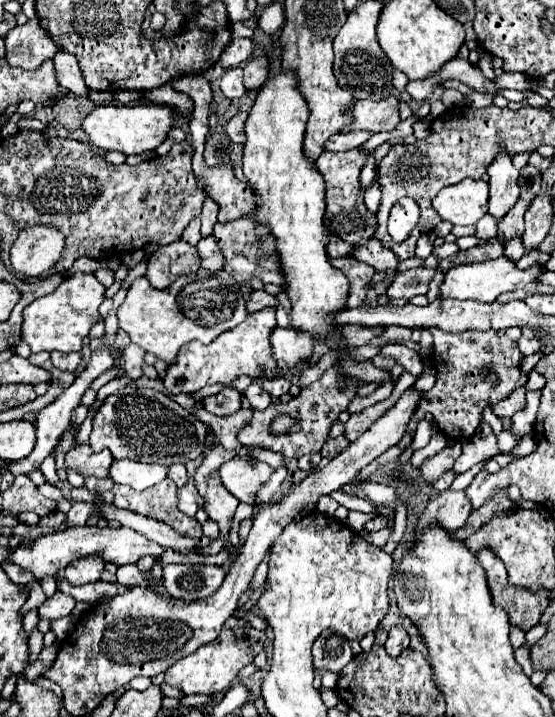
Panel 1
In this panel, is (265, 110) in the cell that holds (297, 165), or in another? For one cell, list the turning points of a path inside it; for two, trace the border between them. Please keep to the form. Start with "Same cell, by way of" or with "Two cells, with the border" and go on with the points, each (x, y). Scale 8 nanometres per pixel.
Same cell, by way of (288, 152)

